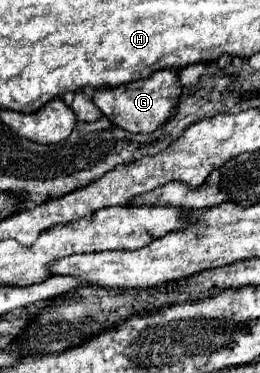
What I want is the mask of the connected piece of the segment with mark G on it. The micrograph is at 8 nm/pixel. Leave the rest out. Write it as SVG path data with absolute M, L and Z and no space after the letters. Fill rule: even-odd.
M162 69L152 73L148 79L138 79L118 87L102 87L94 93L94 103L98 109L116 125L130 133L154 133L172 121L176 113L178 99L182 95L182 85L178 73L172 69Z

